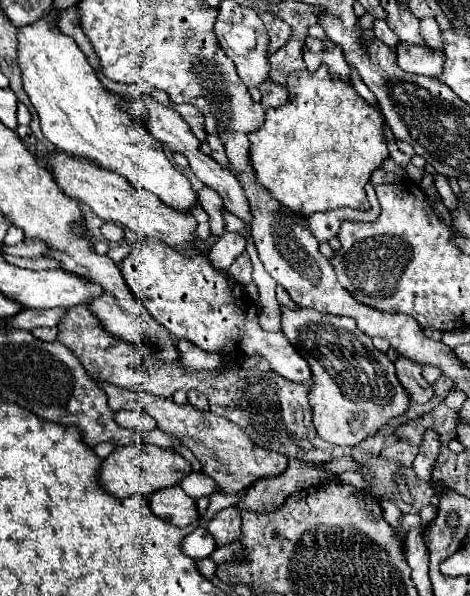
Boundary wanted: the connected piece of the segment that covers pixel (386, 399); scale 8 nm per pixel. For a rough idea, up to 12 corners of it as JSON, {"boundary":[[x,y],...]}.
{"boundary":[[281,307],[323,441],[357,445],[409,409],[351,317]]}

